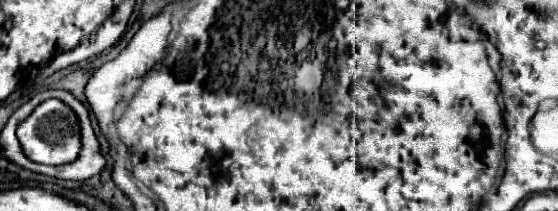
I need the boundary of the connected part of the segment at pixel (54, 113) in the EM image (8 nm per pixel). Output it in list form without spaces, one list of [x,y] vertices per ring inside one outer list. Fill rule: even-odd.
[[[49,98],[35,108],[35,112],[17,128],[17,138],[27,158],[39,164],[69,164],[77,160],[81,150],[79,118],[67,104],[57,98]]]

